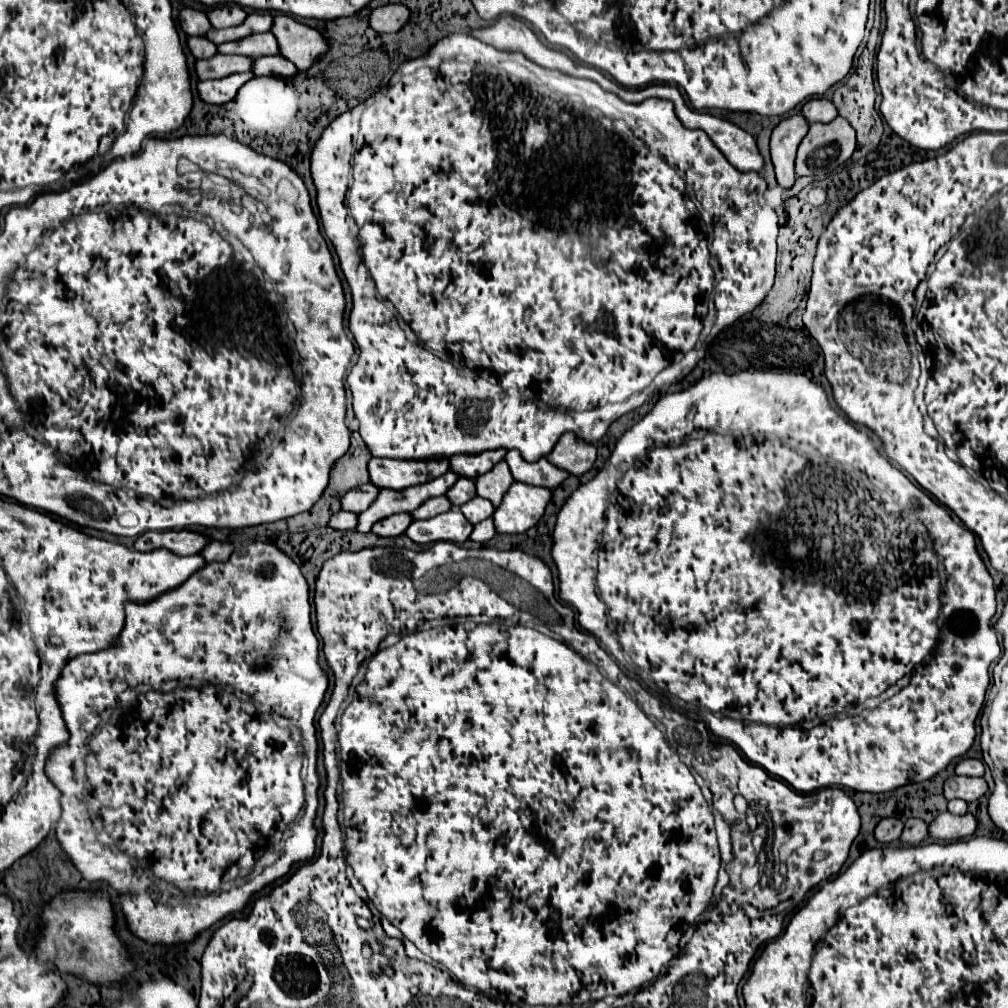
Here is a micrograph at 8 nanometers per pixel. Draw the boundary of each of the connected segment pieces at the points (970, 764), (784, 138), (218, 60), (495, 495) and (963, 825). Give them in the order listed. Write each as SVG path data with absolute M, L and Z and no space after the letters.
M963 758L957 768L955 768L957 774L961 776L983 776L985 774L985 766L983 762L979 762L977 758Z
M803 114L781 120L771 134L771 160L775 166L775 178L781 188L793 188L795 184L795 152L803 136L807 134L807 120Z
M215 54L213 58L197 60L195 72L199 80L217 80L217 78L231 76L235 72L251 72L251 60L245 56Z
M501 460L497 464L497 468L489 470L487 474L479 476L475 486L477 486L477 496L489 500L495 508L499 508L505 492L509 490L509 486L513 484L513 474L509 470L509 466L505 464L505 460Z
M943 812L929 824L929 836L943 842L955 842L971 836L975 828L977 828L977 820L973 814L953 816L949 812Z

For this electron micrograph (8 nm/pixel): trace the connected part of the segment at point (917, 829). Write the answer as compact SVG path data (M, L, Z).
M909 818L905 822L905 828L903 828L899 840L903 844L919 844L925 836L927 836L927 824L919 818Z

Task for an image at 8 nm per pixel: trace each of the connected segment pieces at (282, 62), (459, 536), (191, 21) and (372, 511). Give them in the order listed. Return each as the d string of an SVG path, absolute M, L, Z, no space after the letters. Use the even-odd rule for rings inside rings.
M261 56L253 60L253 76L293 76L297 68L283 56Z
M451 508L449 512L443 512L435 518L427 520L415 520L405 530L405 536L411 538L417 544L429 544L437 540L449 540L449 542L465 542L469 538L469 532L473 526L465 520L459 508Z
M183 8L179 12L179 26L187 36L205 36L211 28L205 12L193 8Z
M451 470L445 476L439 476L437 480L431 480L429 484L419 484L417 488L405 488L401 492L393 492L393 490L383 490L377 500L359 514L359 522L355 532L369 532L371 526L377 520L383 520L391 514L399 514L399 512L413 512L415 508L419 508L425 500L435 498L435 496L443 496L447 494L447 490L457 482L457 474L453 474Z

